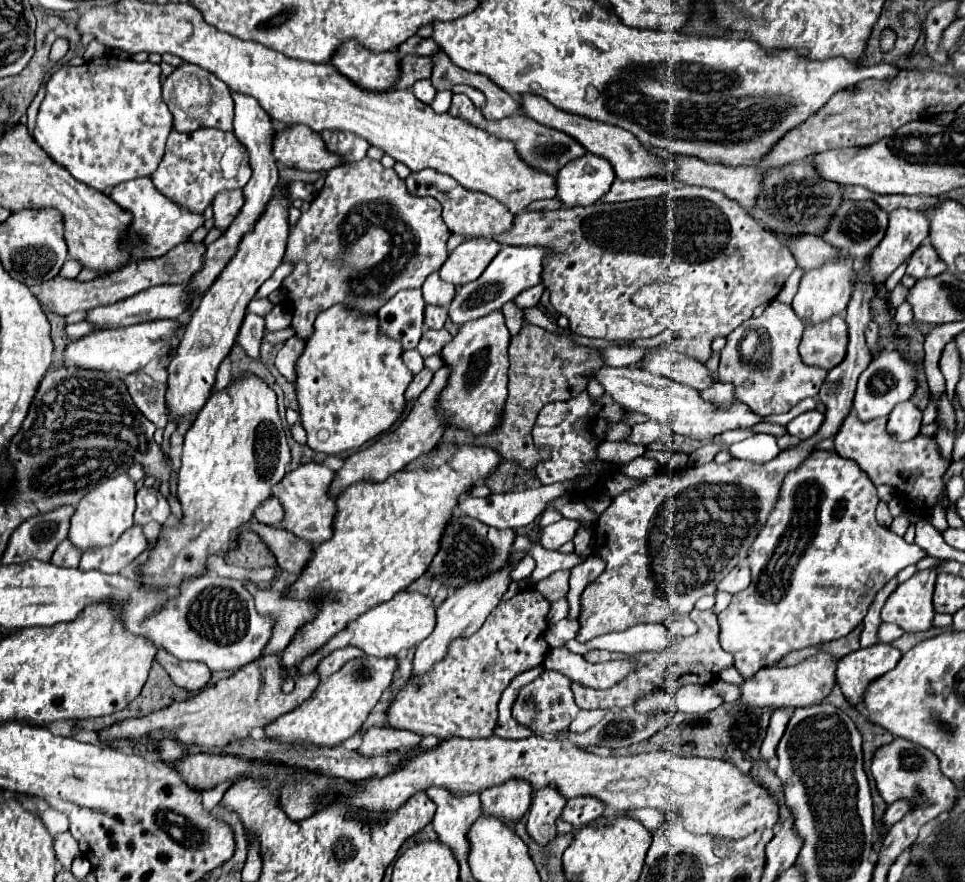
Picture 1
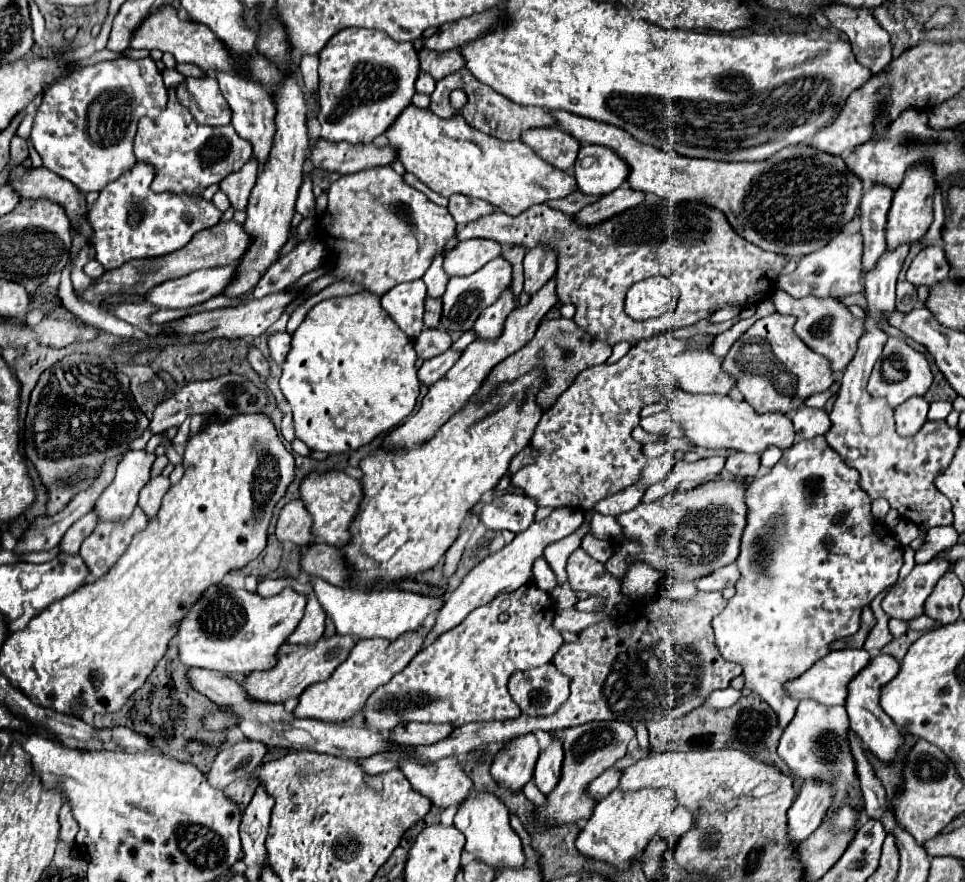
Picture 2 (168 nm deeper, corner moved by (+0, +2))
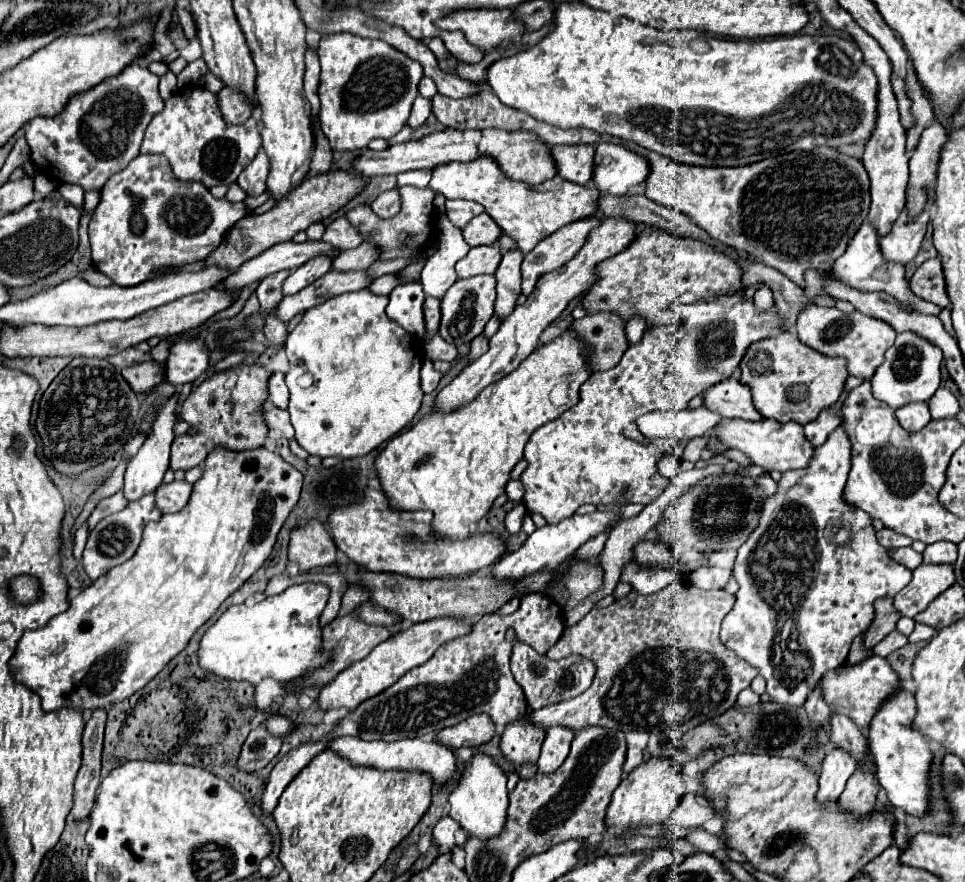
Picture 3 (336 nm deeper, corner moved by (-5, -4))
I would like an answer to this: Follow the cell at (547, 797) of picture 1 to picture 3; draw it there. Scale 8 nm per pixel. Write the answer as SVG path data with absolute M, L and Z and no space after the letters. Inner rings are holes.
M553 726L547 730L547 738L541 748L541 756L537 760L539 772L553 772L563 764L563 760L569 754L569 746L573 740L575 732L571 728L563 726Z

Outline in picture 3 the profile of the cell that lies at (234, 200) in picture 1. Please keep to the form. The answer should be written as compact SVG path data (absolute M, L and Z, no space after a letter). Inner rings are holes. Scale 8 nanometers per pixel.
M261 148L257 152L255 160L241 172L237 182L247 194L261 194L261 192L265 192L267 176L269 176L269 156Z

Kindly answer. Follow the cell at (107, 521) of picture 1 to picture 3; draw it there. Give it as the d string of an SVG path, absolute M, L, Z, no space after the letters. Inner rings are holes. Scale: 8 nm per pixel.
M175 392L169 400L163 402L155 422L153 422L153 428L151 428L151 434L147 436L147 440L143 442L141 450L129 460L129 466L127 466L127 472L125 472L125 486L123 486L123 492L125 492L125 498L129 502L133 500L139 500L141 496L157 490L163 482L163 476L169 468L169 448L171 448L171 442L175 438L175 432L173 432L173 426L177 422L177 402L179 402L179 392Z

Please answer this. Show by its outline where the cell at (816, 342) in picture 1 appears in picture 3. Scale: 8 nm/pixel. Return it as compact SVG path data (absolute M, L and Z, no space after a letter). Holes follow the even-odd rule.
M809 306L805 312L801 312L797 320L797 336L803 344L809 344L813 350L825 354L825 356L843 356L847 358L849 374L857 378L871 378L877 366L883 364L885 350L893 344L897 332L889 328L887 322L875 320L873 316L865 316L861 312L845 314L837 308L821 308L821 306Z

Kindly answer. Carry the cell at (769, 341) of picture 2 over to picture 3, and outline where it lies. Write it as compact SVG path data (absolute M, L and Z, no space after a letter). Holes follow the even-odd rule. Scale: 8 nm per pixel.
M789 330L751 344L739 368L739 382L751 390L753 406L761 412L761 416L777 422L793 420L803 426L815 420L823 408L829 408L839 400L849 376L845 358L819 354L817 350L805 346L797 334Z

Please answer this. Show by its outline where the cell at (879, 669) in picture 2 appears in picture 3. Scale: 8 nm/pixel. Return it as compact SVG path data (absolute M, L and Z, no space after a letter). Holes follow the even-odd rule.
M901 690L887 704L881 706L877 718L873 718L867 728L871 754L877 766L877 780L883 786L887 800L911 816L925 816L929 812L929 770L933 762L933 752L925 736L913 728L917 708L911 692Z

